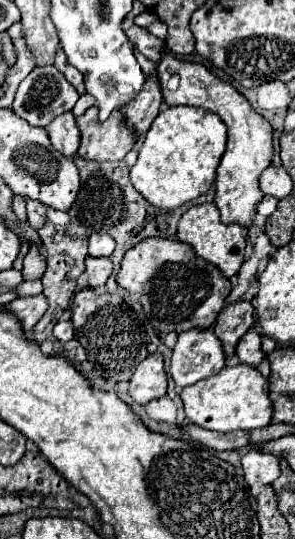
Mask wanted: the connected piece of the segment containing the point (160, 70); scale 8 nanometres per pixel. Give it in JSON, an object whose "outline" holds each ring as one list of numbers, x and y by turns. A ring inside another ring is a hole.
{"outline":[[163,52,161,62,157,64,157,76,161,82,163,98,169,106,199,106,213,114,217,114,227,126,227,150,221,158,221,164,215,172,215,206,221,212,221,220,225,224,239,224,243,228,253,224,257,214,257,206,263,200,263,192,259,190,259,176,273,160,273,128,271,124,259,116,245,96,241,96,231,84,213,76,205,66,191,64,185,60,177,60,175,56,167,56],[171,76,180,78,177,92,167,90,167,82]]}

